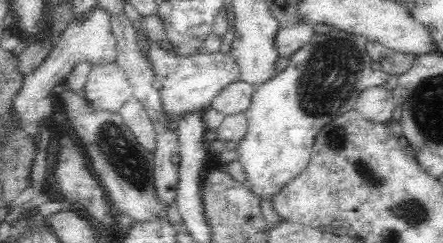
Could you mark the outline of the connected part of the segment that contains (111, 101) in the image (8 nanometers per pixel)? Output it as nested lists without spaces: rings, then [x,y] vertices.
[[[113,61],[92,64],[82,86],[82,95],[95,108],[118,111],[133,96],[133,91],[125,72]]]

